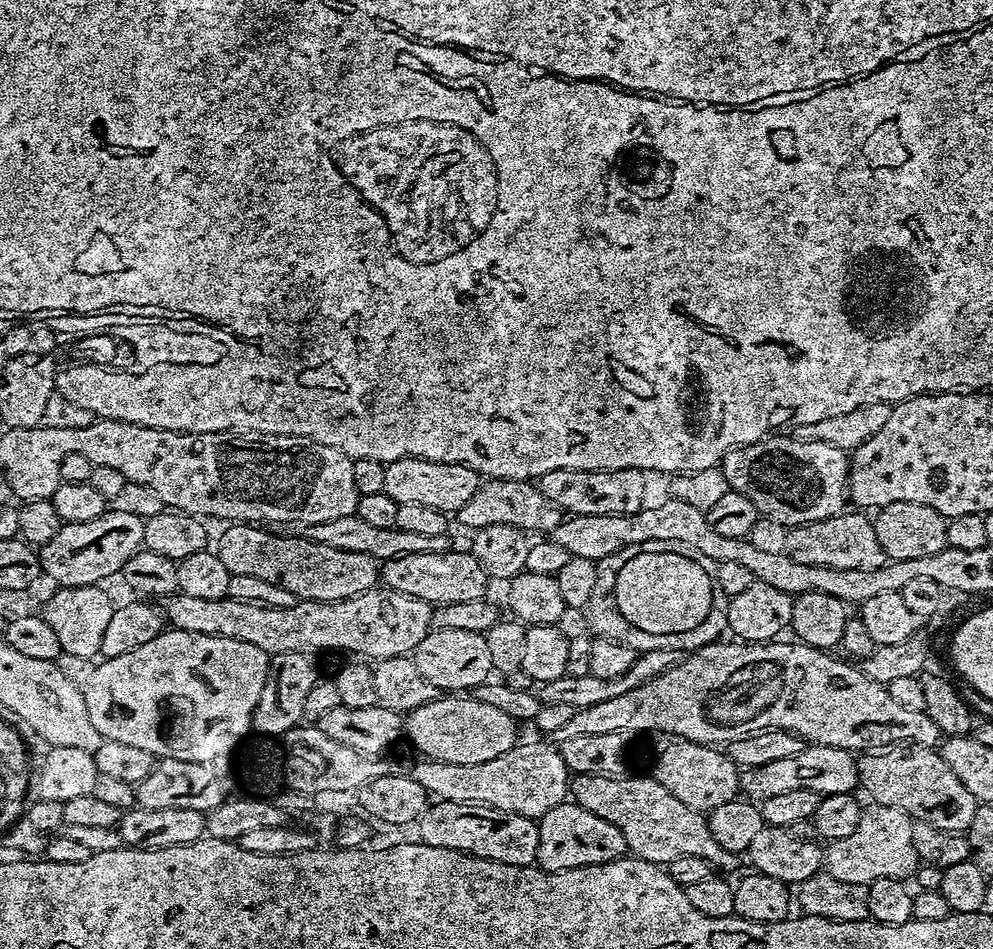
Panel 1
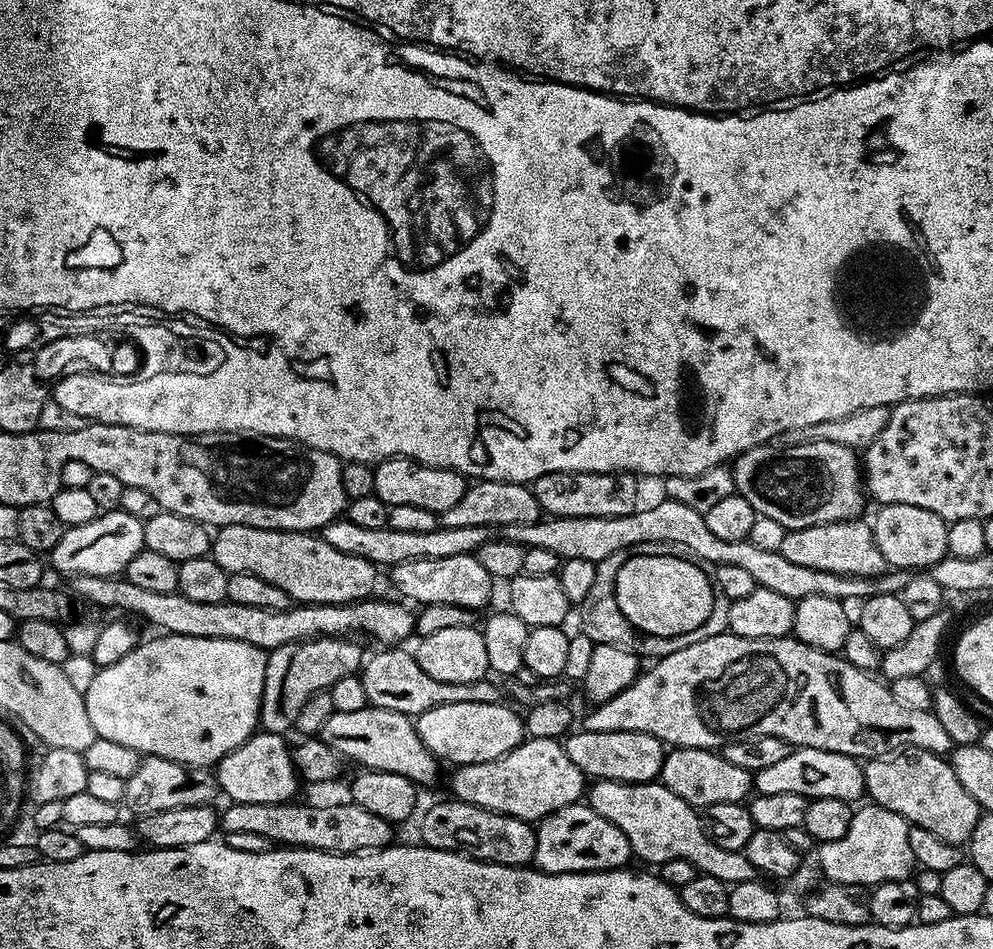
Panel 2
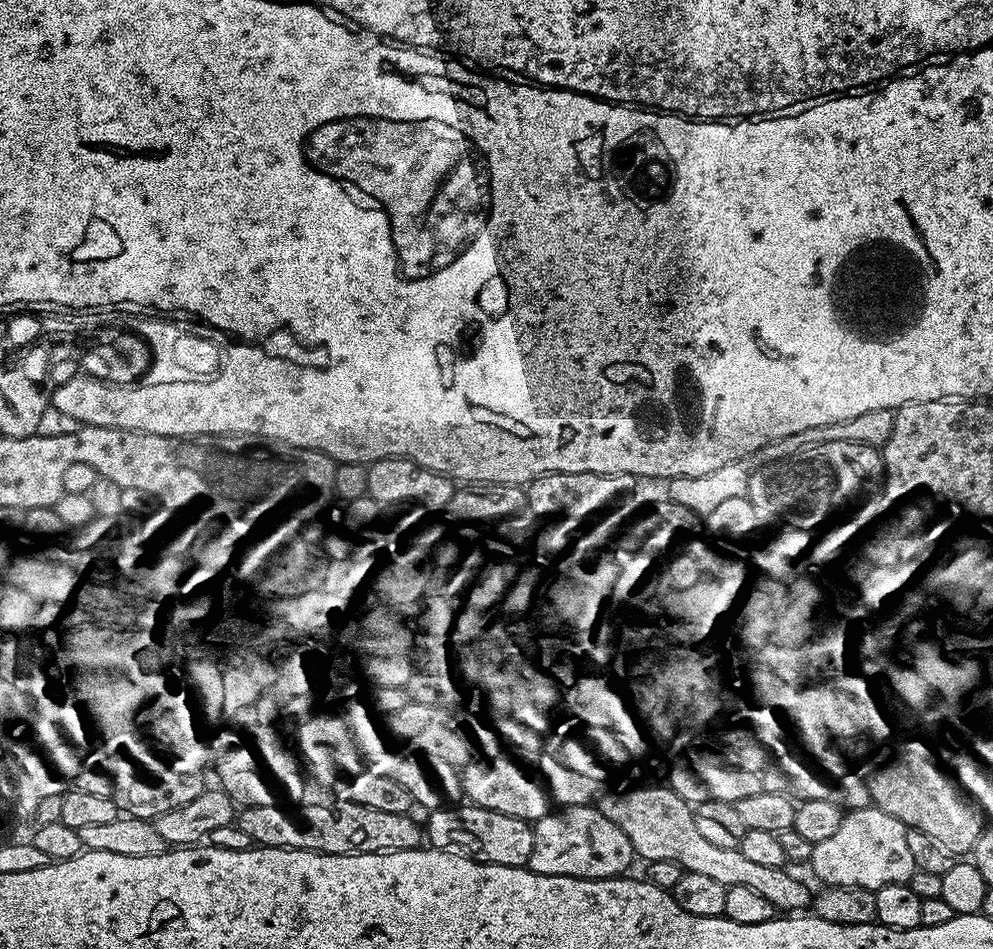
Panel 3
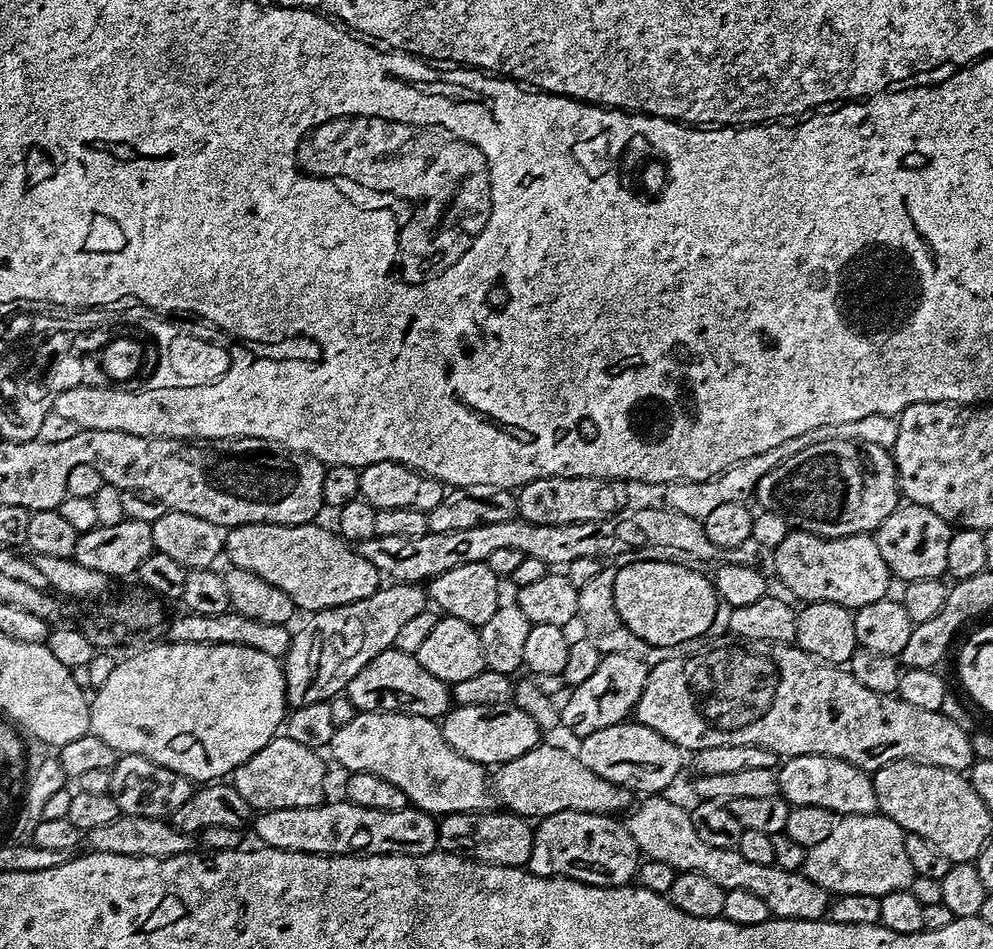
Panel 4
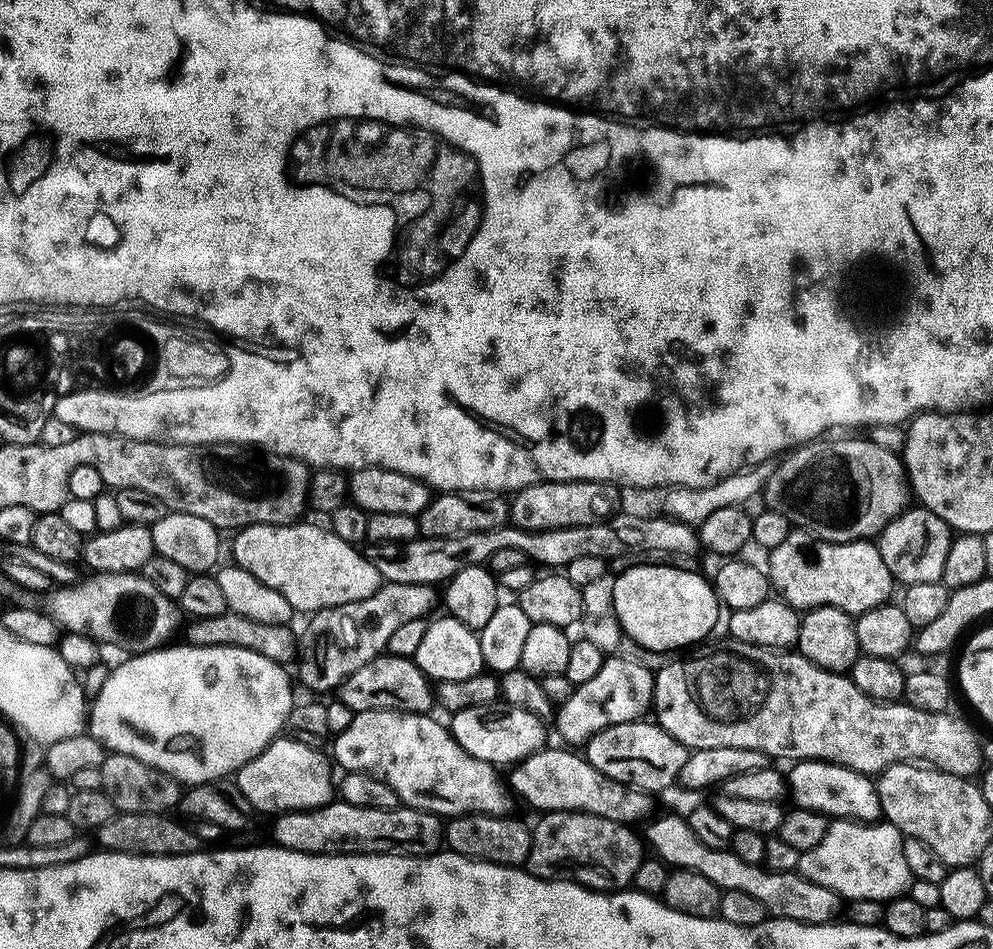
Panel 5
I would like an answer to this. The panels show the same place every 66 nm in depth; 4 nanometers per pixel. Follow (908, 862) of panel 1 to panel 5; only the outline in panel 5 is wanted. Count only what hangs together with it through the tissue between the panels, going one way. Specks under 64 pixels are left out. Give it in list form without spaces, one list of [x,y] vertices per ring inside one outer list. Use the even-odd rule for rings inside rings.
[[[831,821],[818,846],[800,854],[799,873],[818,886],[834,890],[845,901],[872,899],[887,902],[903,896],[913,878],[902,854],[903,834],[887,822]]]

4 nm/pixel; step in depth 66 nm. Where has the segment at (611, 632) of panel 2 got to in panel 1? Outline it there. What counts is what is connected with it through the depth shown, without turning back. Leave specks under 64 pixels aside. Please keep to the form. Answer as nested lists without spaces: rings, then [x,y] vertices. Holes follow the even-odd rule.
[[[626,546],[614,554],[606,554],[606,558],[595,561],[597,568],[595,585],[592,587],[590,598],[587,599],[582,609],[584,624],[589,628],[585,629],[593,637],[601,640],[622,642],[622,646],[630,646],[630,650],[634,650],[638,654],[641,652],[649,652],[650,650],[670,650],[677,654],[687,654],[697,652],[699,648],[709,644],[709,637],[702,634],[703,629],[701,627],[695,628],[694,630],[682,630],[678,634],[650,634],[646,630],[638,630],[638,626],[630,623],[626,618],[626,614],[622,614],[618,610],[618,602],[616,601],[618,570],[622,570],[622,566],[626,566],[626,562],[630,562],[630,558],[634,558],[637,551],[637,546]]]

